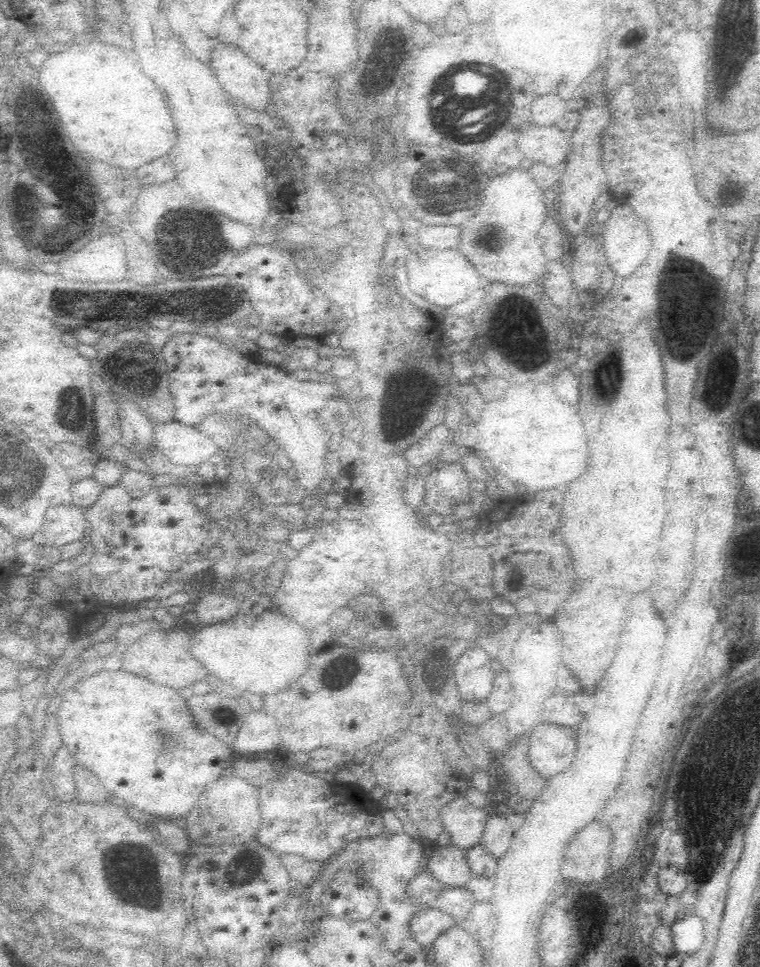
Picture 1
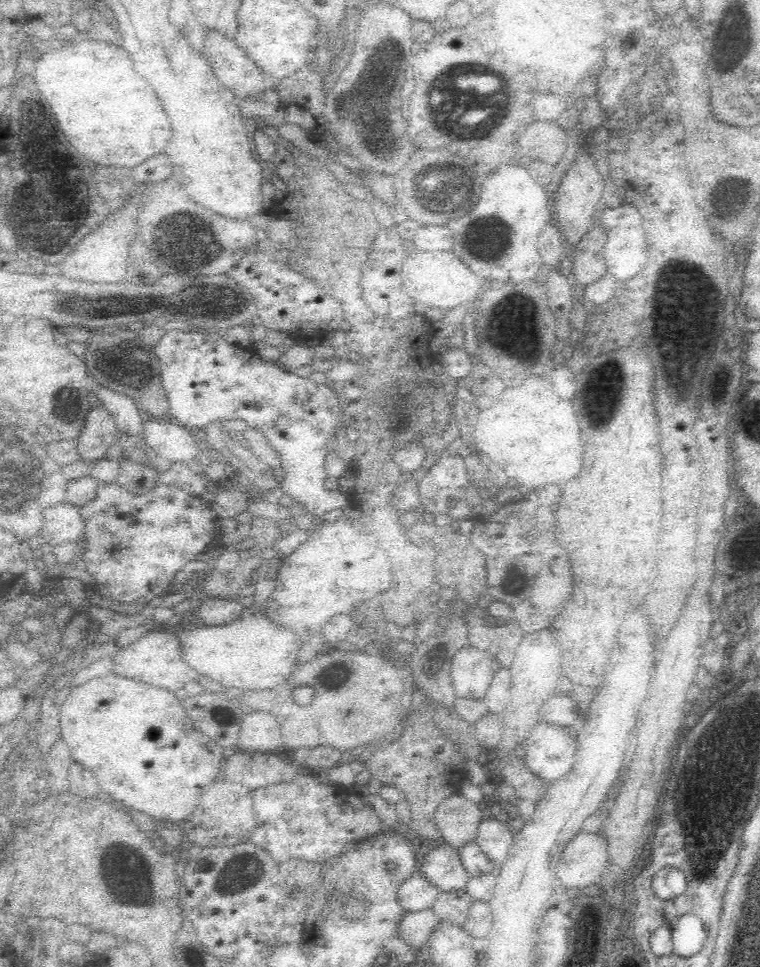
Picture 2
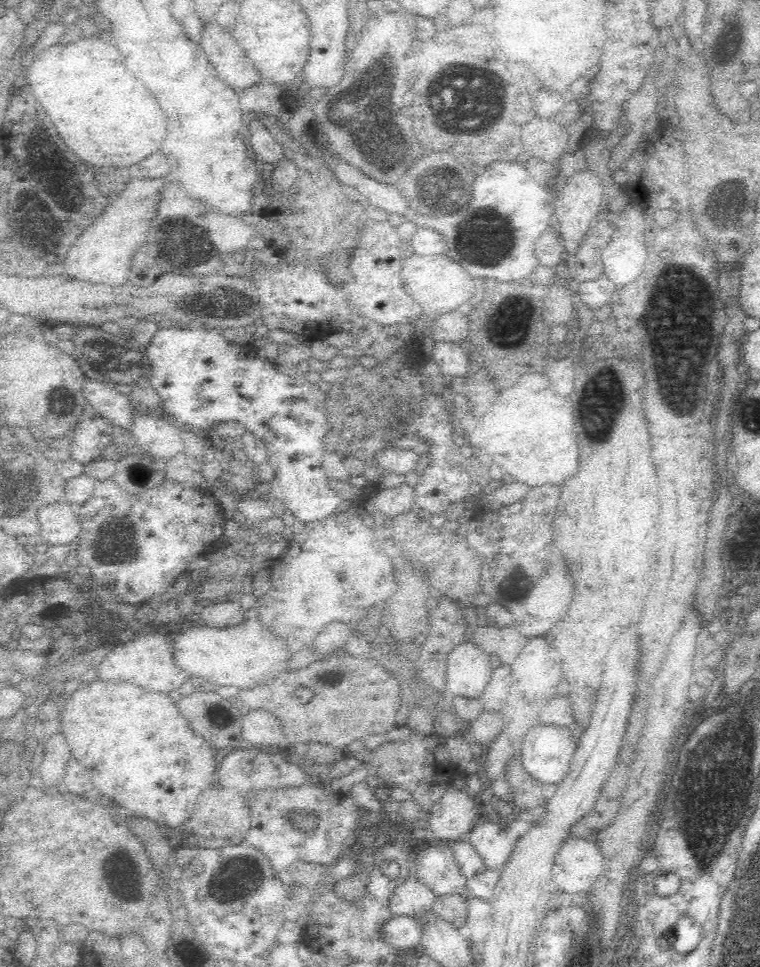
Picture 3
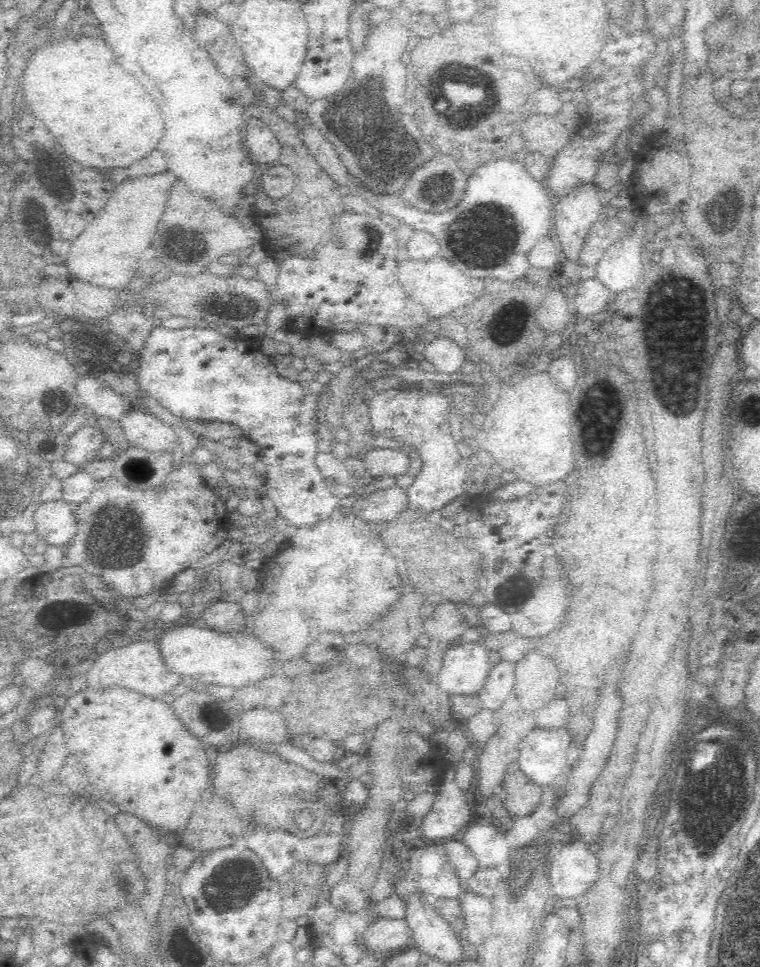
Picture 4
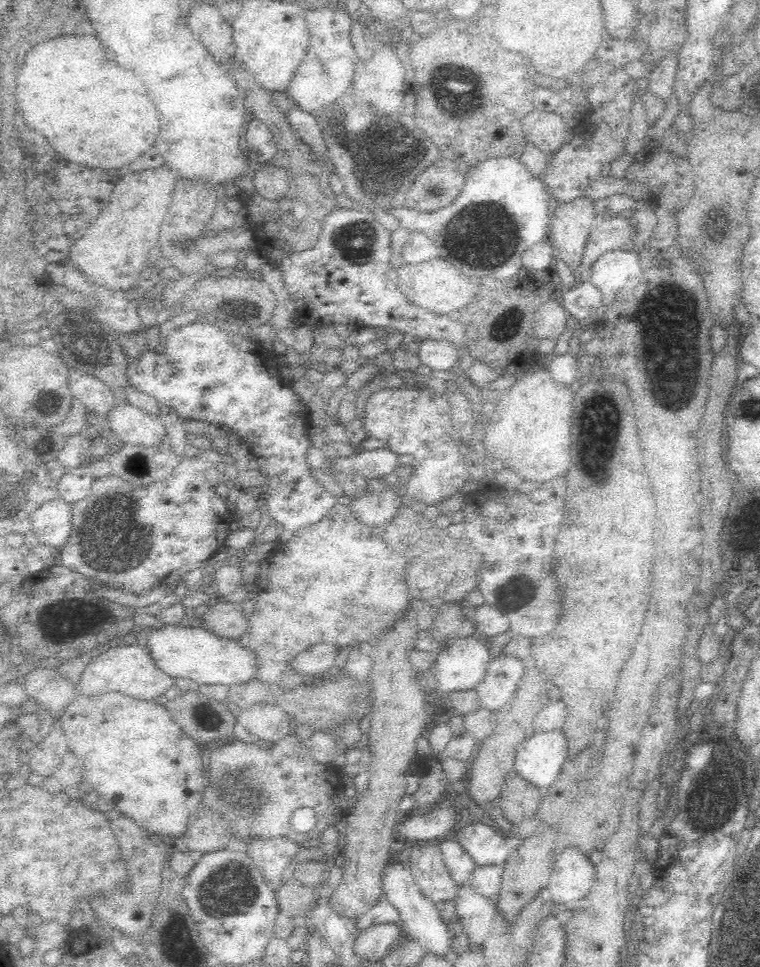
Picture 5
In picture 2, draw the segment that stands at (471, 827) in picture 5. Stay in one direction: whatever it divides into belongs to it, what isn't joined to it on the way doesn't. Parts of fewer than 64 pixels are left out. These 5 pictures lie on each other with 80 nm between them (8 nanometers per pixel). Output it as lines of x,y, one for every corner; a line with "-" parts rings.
486,813
484,819
479,824
479,833
474,842
480,846
482,852
488,856
492,862
502,862
506,858
510,844
512,844
512,832
510,828
494,818
488,818
492,813

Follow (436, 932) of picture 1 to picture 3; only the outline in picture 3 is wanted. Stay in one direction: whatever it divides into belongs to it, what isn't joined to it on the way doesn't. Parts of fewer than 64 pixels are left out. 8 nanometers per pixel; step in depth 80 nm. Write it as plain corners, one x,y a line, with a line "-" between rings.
429,911
416,916
404,914
391,918
384,925
385,935
392,944
400,948
414,948
420,944
427,927
426,920
432,914
433,912

